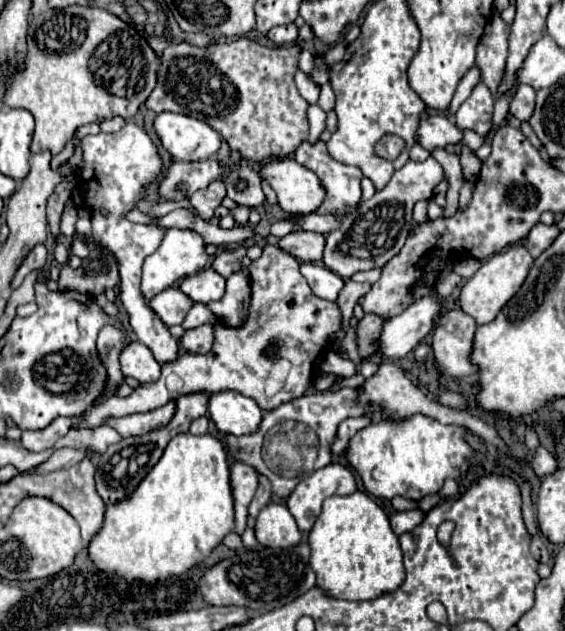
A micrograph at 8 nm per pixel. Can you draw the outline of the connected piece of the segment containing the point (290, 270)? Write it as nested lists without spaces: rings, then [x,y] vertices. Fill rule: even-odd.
[[[265,245],[263,255],[249,267],[251,271],[251,305],[249,317],[241,327],[215,327],[215,343],[209,353],[186,352],[173,363],[165,363],[159,381],[139,385],[129,397],[111,395],[103,403],[87,411],[73,429],[95,429],[105,425],[109,417],[125,417],[133,413],[153,411],[167,401],[175,401],[189,393],[215,395],[221,391],[239,391],[259,403],[263,411],[271,411],[287,401],[301,397],[315,381],[315,361],[327,351],[329,337],[343,327],[341,309],[333,301],[323,301],[311,293],[307,279],[299,273],[299,261],[279,249],[277,245]],[[285,355],[291,369],[285,377],[285,385],[275,393],[265,393],[265,379],[271,373],[273,363]]]

